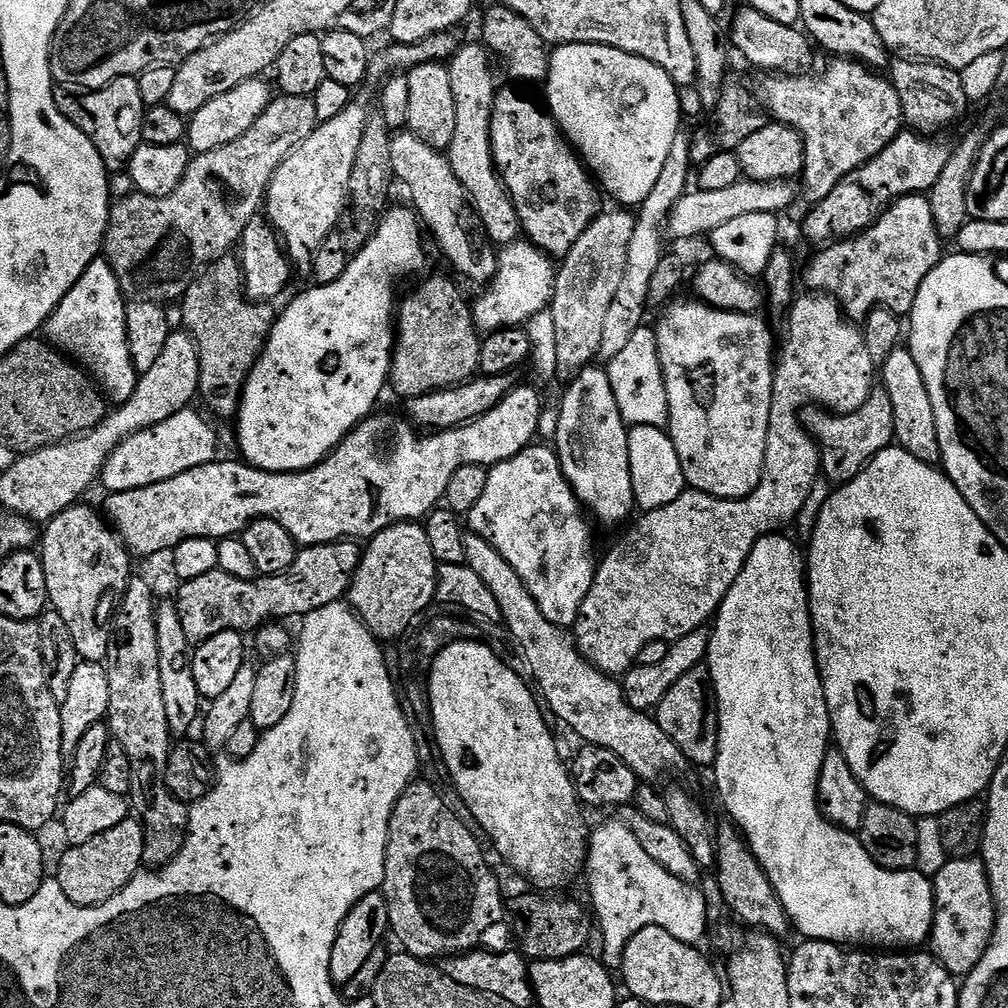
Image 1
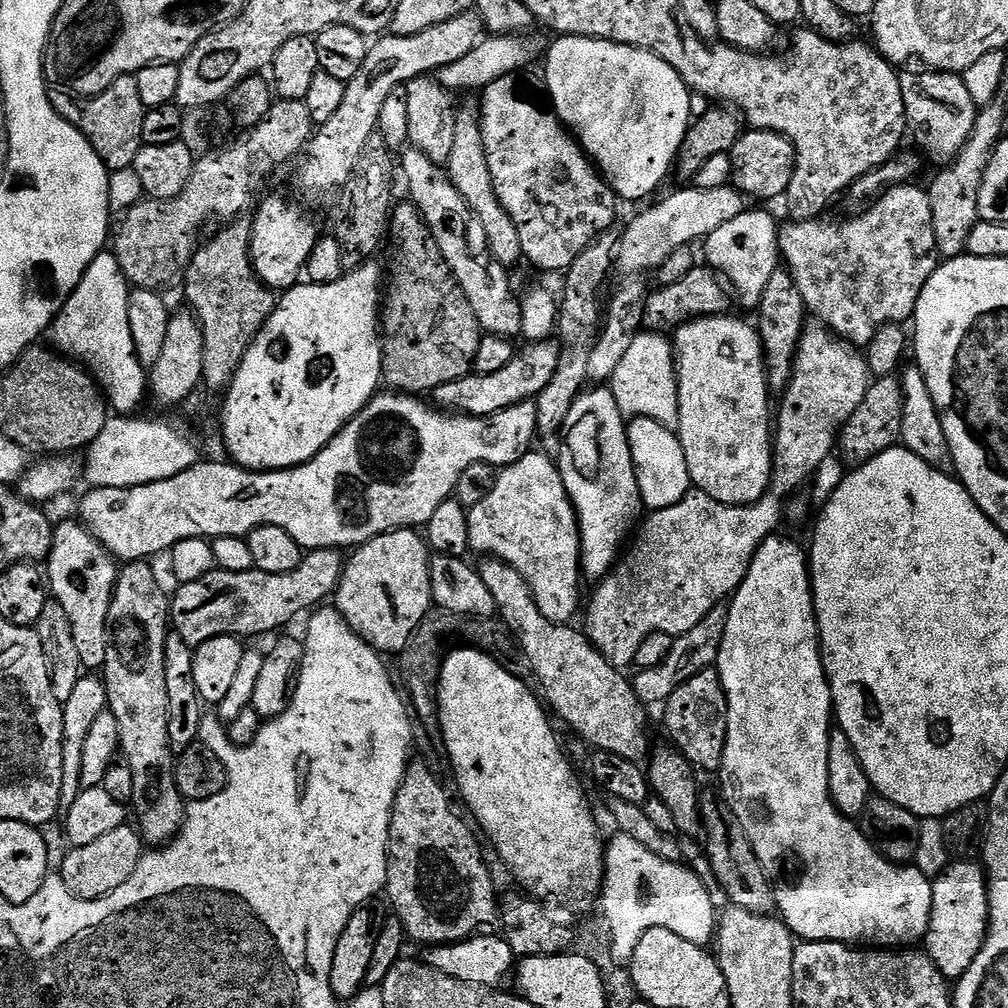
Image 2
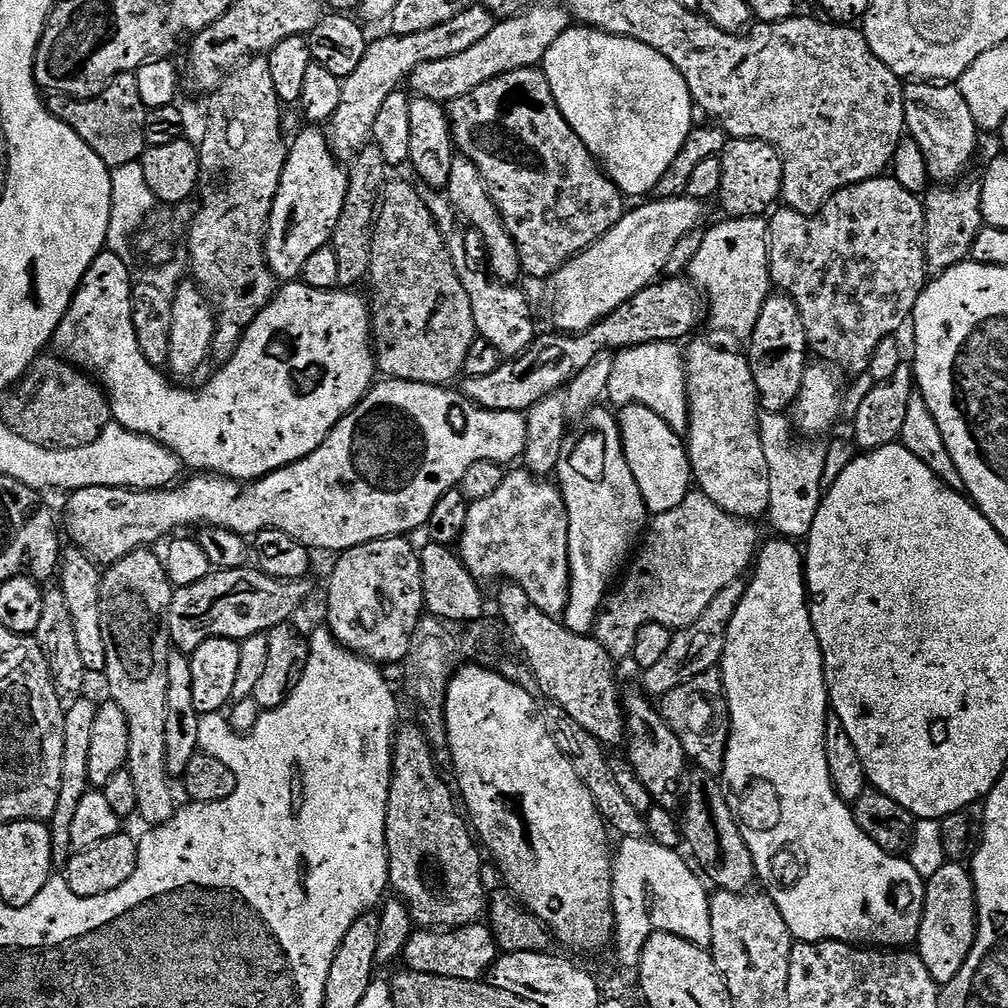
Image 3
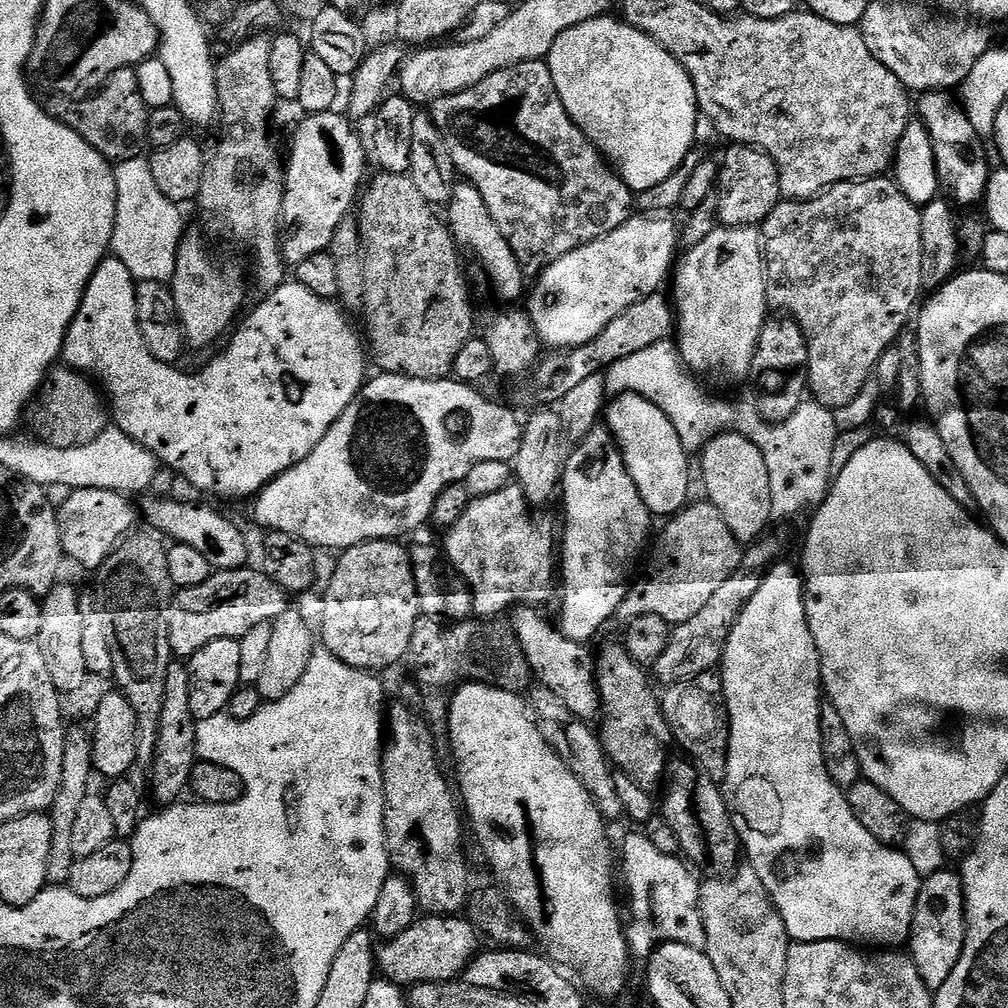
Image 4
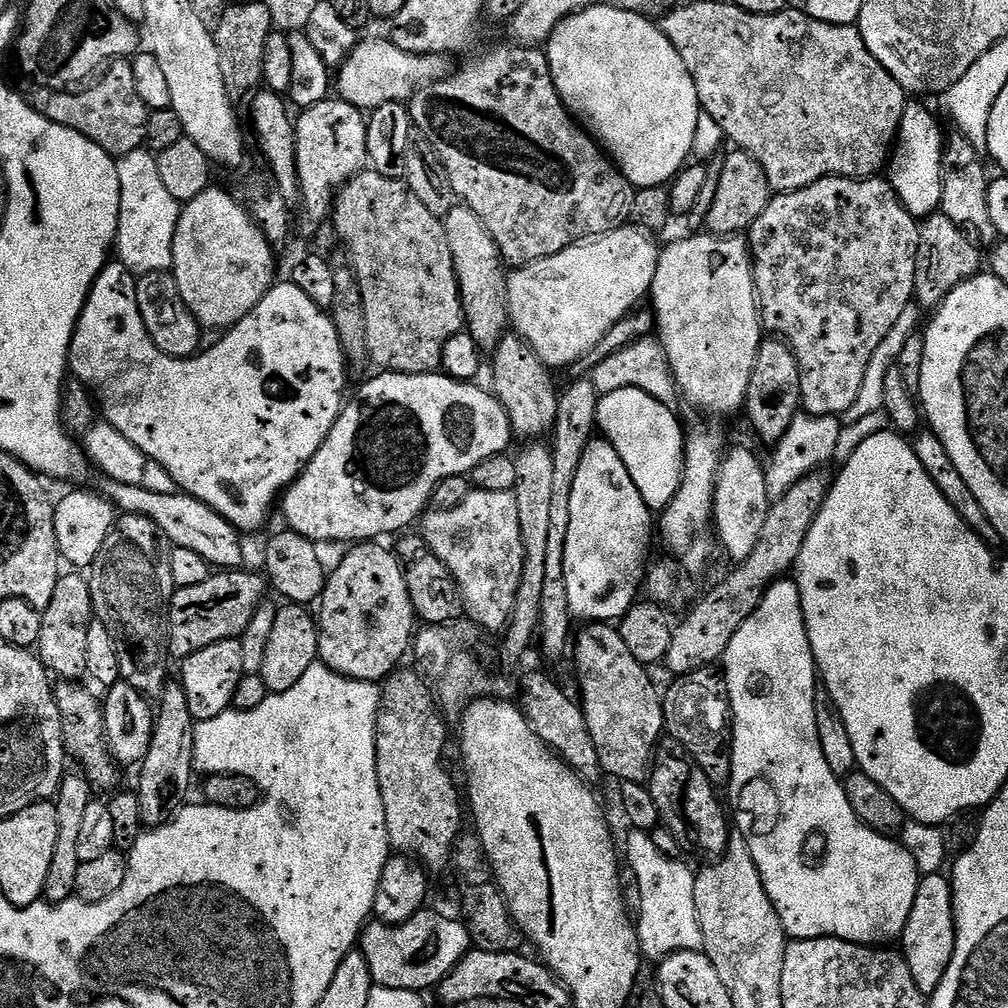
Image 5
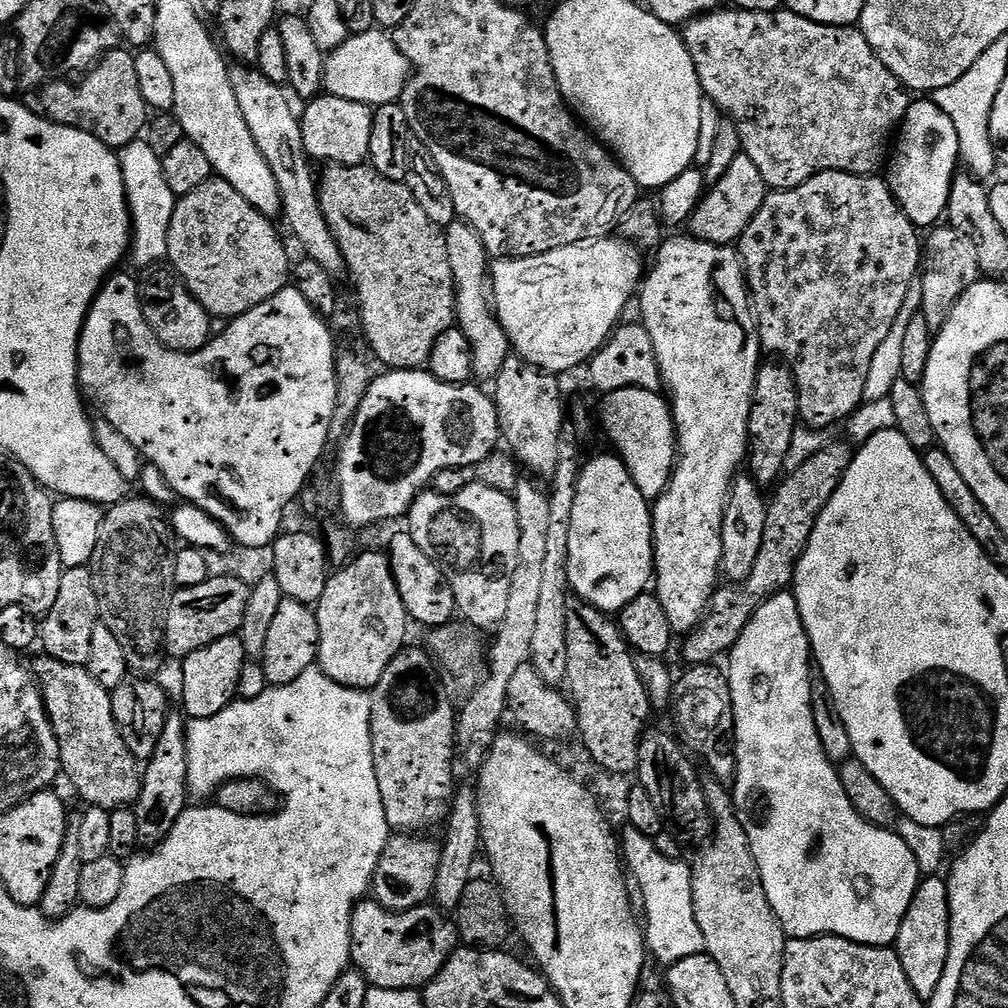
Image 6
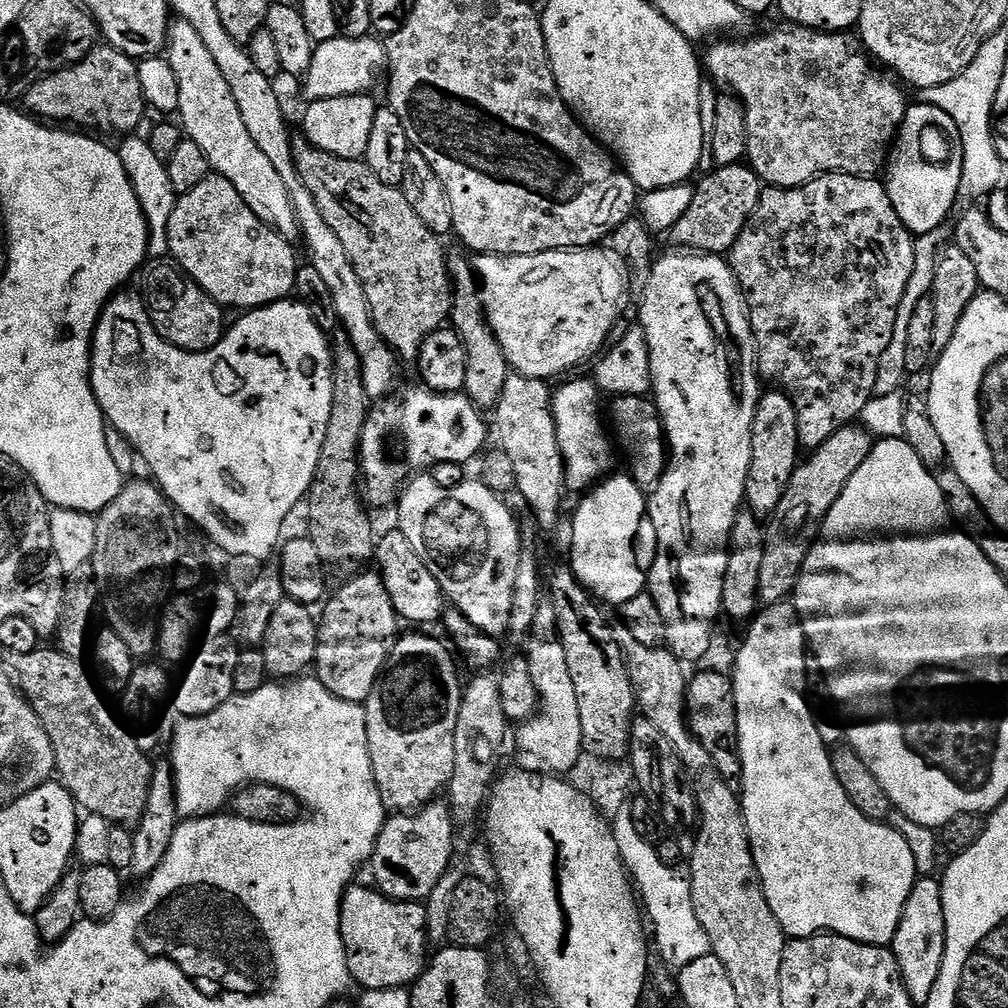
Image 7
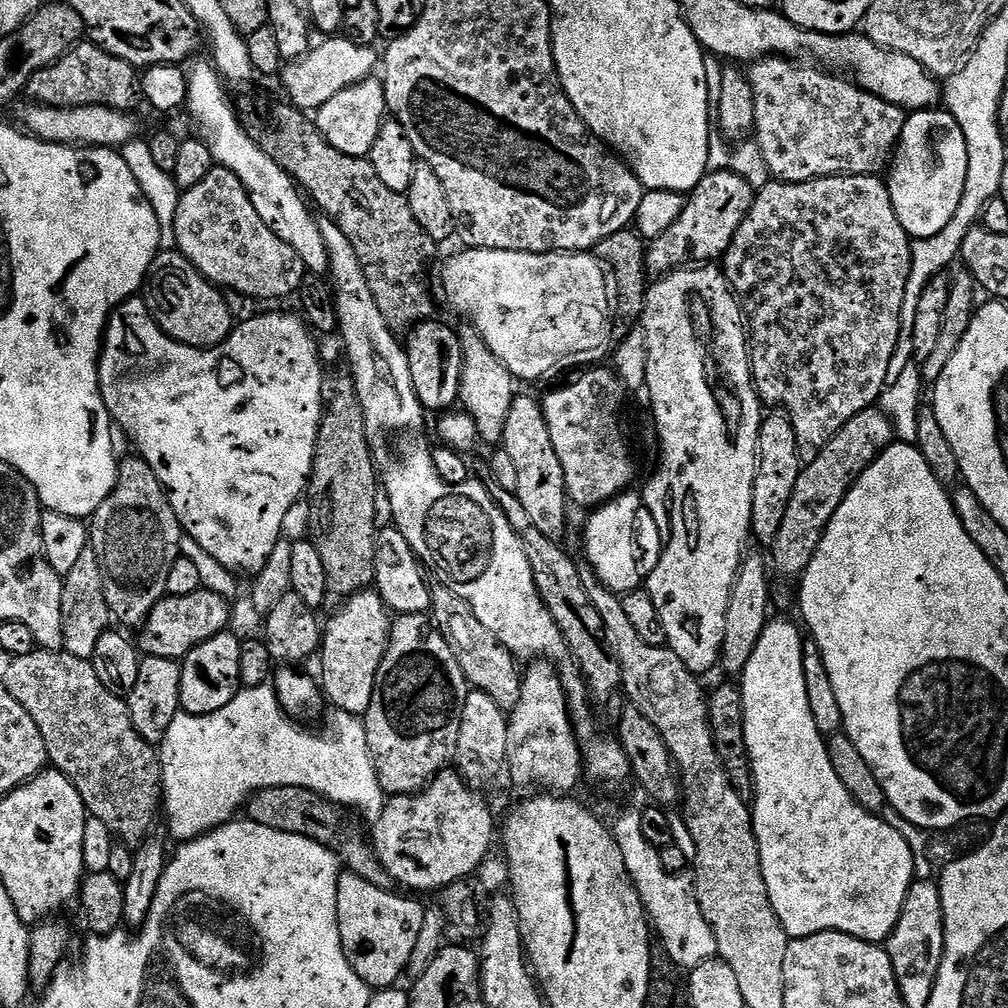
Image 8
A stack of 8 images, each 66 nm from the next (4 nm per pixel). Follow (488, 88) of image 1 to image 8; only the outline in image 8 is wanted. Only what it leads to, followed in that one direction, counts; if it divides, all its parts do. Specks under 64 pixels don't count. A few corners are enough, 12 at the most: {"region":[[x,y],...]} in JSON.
{"region":[[475,330],[460,332],[459,407],[503,441],[517,381]]}

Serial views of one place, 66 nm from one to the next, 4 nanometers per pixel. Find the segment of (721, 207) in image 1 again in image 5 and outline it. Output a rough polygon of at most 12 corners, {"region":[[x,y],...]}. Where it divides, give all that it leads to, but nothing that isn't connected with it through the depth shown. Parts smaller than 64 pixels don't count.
{"region":[[603,232],[508,272],[508,319],[577,364],[652,291],[661,249]]}

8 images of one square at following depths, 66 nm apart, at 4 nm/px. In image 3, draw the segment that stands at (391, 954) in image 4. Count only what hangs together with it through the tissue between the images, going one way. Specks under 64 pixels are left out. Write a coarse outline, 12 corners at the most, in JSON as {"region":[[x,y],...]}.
{"region":[[487,923],[416,930],[407,971],[484,980],[498,949]]}

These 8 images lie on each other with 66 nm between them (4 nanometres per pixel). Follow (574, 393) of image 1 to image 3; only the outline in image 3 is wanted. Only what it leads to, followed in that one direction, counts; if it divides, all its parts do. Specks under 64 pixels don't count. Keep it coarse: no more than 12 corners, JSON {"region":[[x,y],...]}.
{"region":[[615,411],[567,429],[562,623],[587,636],[650,520]]}

